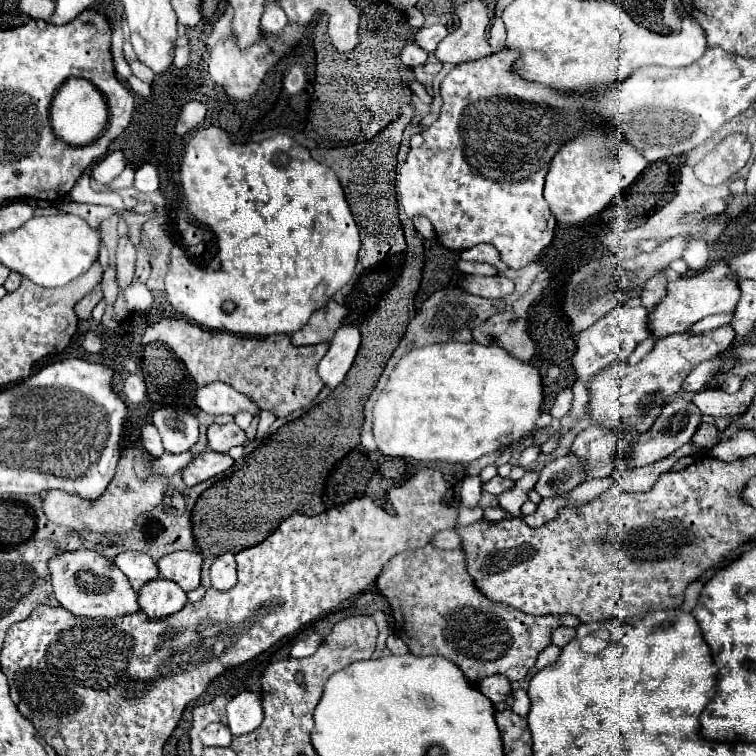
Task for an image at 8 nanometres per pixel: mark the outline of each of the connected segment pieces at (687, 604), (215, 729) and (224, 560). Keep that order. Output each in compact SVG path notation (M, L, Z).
M693 582L693 584L689 584L689 586L687 586L687 590L685 590L683 604L679 606L679 610L689 612L689 610L691 610L691 608L697 604L697 596L699 596L701 588L703 588L703 582Z
M215 722L201 730L201 742L205 746L229 746L231 744L231 732L225 724Z
M231 552L215 558L211 564L211 584L217 590L229 590L237 582L237 568L235 568L235 556Z

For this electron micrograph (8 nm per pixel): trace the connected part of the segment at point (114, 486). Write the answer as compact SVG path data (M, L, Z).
M127 450L123 452L123 458L117 466L117 474L111 482L111 486L105 490L105 494L93 502L89 500L81 500L75 494L67 494L67 492L59 492L59 490L49 490L41 496L41 504L43 504L43 512L47 516L47 520L73 528L73 530L91 530L91 532L127 532L133 528L133 522L139 514L155 508L165 494L167 488L167 480L161 476L153 476L149 480L139 480L135 470L133 470L133 452Z

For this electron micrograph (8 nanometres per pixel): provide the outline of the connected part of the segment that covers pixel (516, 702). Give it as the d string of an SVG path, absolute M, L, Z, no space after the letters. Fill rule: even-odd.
M513 690L513 712L525 718L529 714L529 708L531 708L531 702L529 702L527 692L525 690Z

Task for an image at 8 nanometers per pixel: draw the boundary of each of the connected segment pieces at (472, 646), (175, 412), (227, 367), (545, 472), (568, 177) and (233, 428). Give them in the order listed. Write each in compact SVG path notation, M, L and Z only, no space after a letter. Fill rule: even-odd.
M429 544L401 552L399 556L387 560L387 566L383 566L377 576L377 592L387 598L395 618L395 634L407 642L411 654L443 656L455 662L465 678L473 684L493 674L503 674L509 680L525 678L527 672L535 666L537 654L551 644L553 630L561 626L559 616L531 616L489 600L473 586L461 550L441 550Z
M159 408L153 414L153 424L157 426L165 452L179 454L195 446L199 438L197 418L181 408Z
M163 318L143 334L142 343L159 341L169 344L173 352L185 362L197 386L221 380L231 384L237 392L255 400L261 410L269 410L277 416L287 416L299 408L307 408L323 388L317 374L317 364L327 354L329 344L293 346L287 334L271 334L267 338L237 336L229 332L203 330L187 320Z
M563 456L547 464L539 472L539 480L535 484L535 490L543 498L553 498L571 492L575 486L579 486L583 478L583 460L577 460L575 456Z
M585 128L573 140L559 148L559 154L551 158L547 180L545 180L545 200L553 216L561 224L577 224L597 212L601 212L621 188L629 186L643 170L647 160L635 146L627 142L619 130L605 128ZM609 128L611 136L605 136Z
M211 424L207 430L207 444L213 452L227 452L233 446L241 446L245 442L245 432L235 424Z

